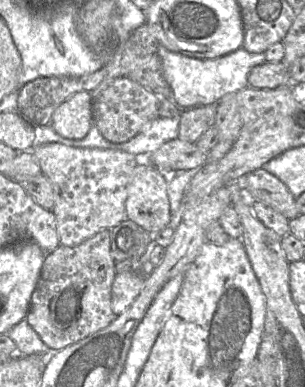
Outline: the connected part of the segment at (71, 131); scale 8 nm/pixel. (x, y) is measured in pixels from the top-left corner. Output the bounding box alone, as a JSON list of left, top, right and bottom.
[50,91,94,138]

